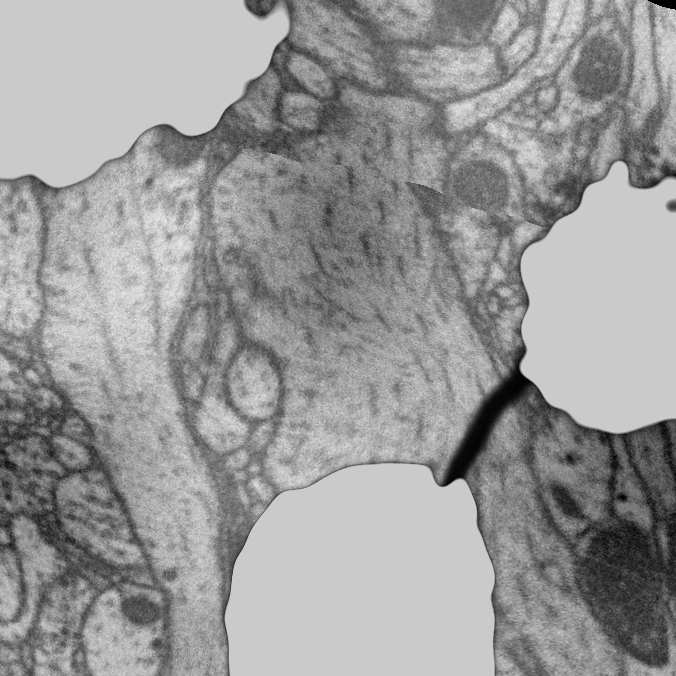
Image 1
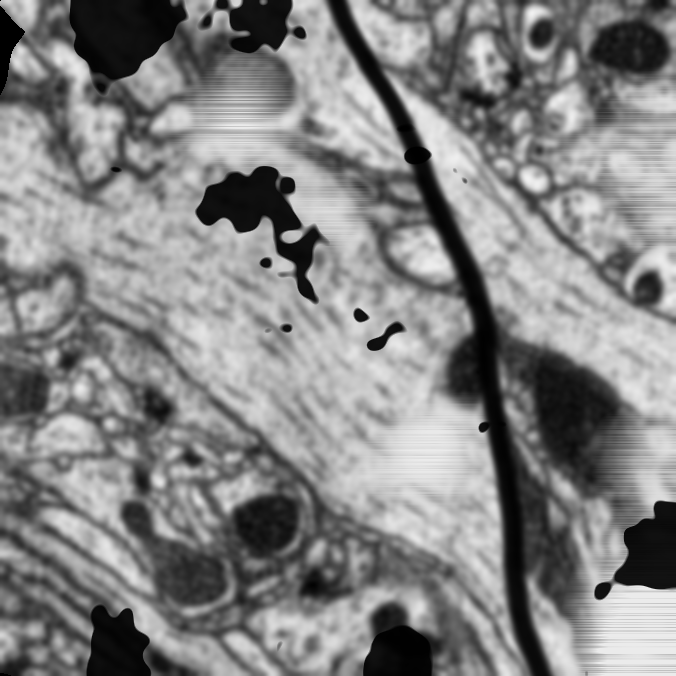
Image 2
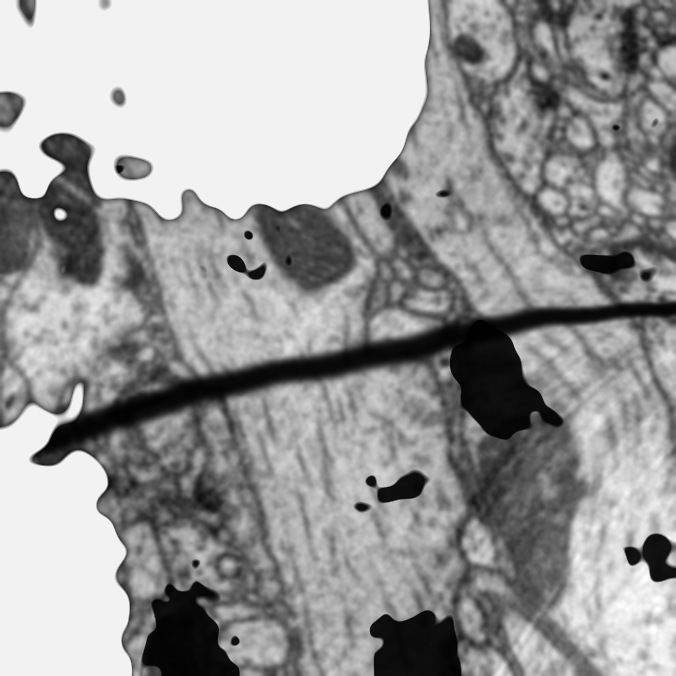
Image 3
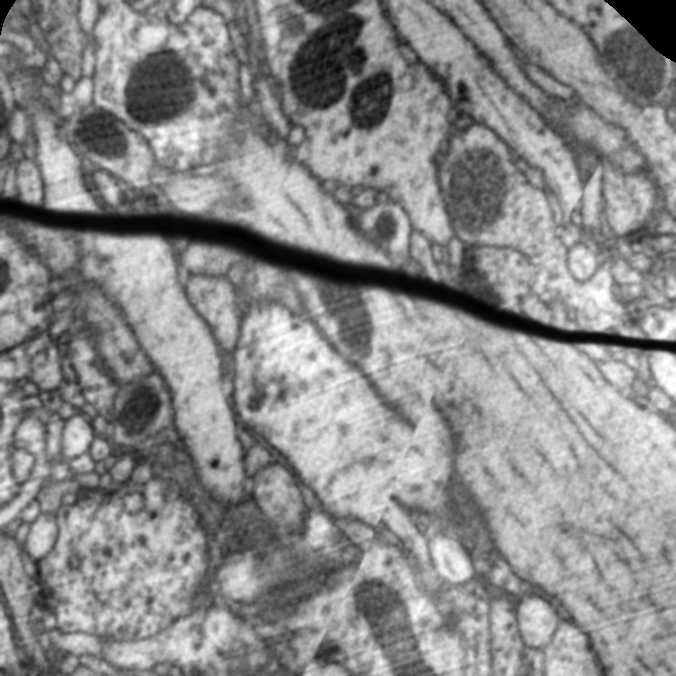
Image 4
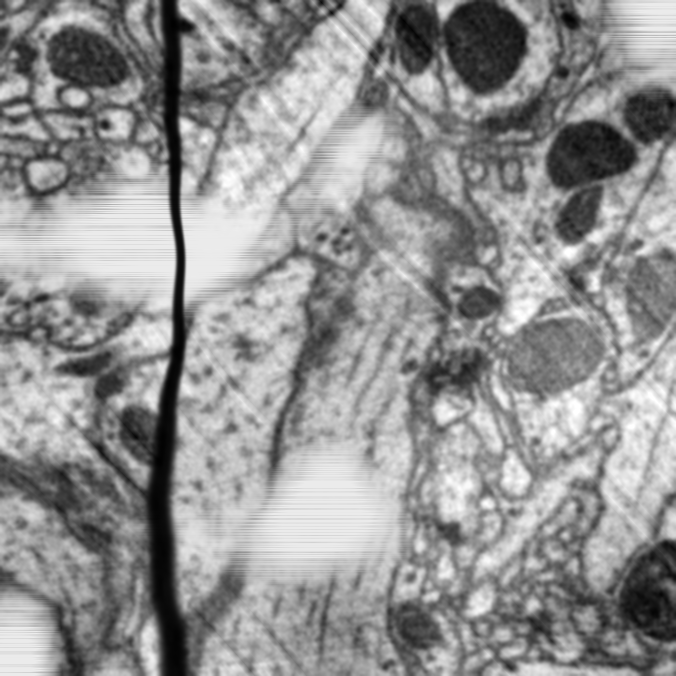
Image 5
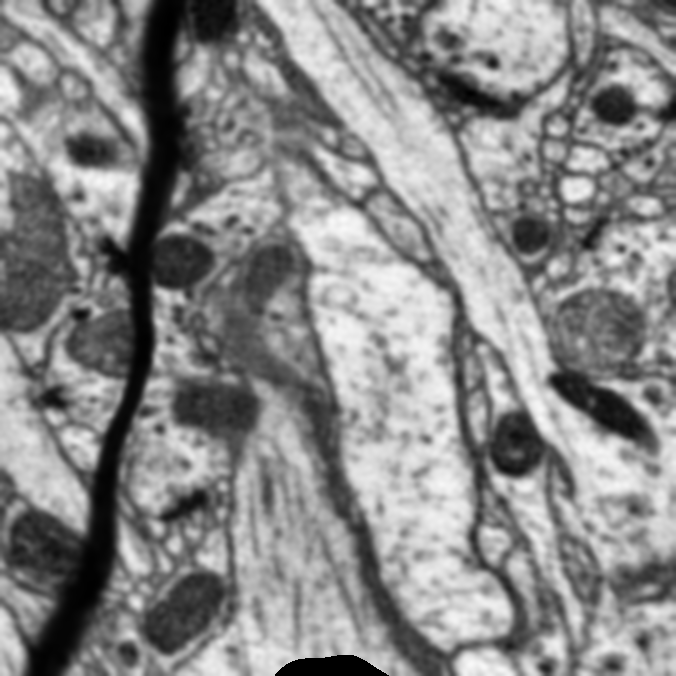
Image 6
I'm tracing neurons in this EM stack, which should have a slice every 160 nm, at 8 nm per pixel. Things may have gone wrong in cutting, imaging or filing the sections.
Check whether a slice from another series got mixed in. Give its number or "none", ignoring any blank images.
none

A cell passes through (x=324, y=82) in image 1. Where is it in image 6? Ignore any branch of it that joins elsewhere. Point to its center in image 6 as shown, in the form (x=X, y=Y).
(x=486, y=670)

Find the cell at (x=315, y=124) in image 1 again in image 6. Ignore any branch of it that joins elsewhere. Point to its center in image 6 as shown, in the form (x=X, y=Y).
(x=493, y=540)

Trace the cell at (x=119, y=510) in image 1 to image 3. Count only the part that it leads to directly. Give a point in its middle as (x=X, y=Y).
(x=521, y=115)

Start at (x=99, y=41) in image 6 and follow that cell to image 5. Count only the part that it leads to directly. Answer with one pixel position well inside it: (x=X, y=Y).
(x=588, y=1)

